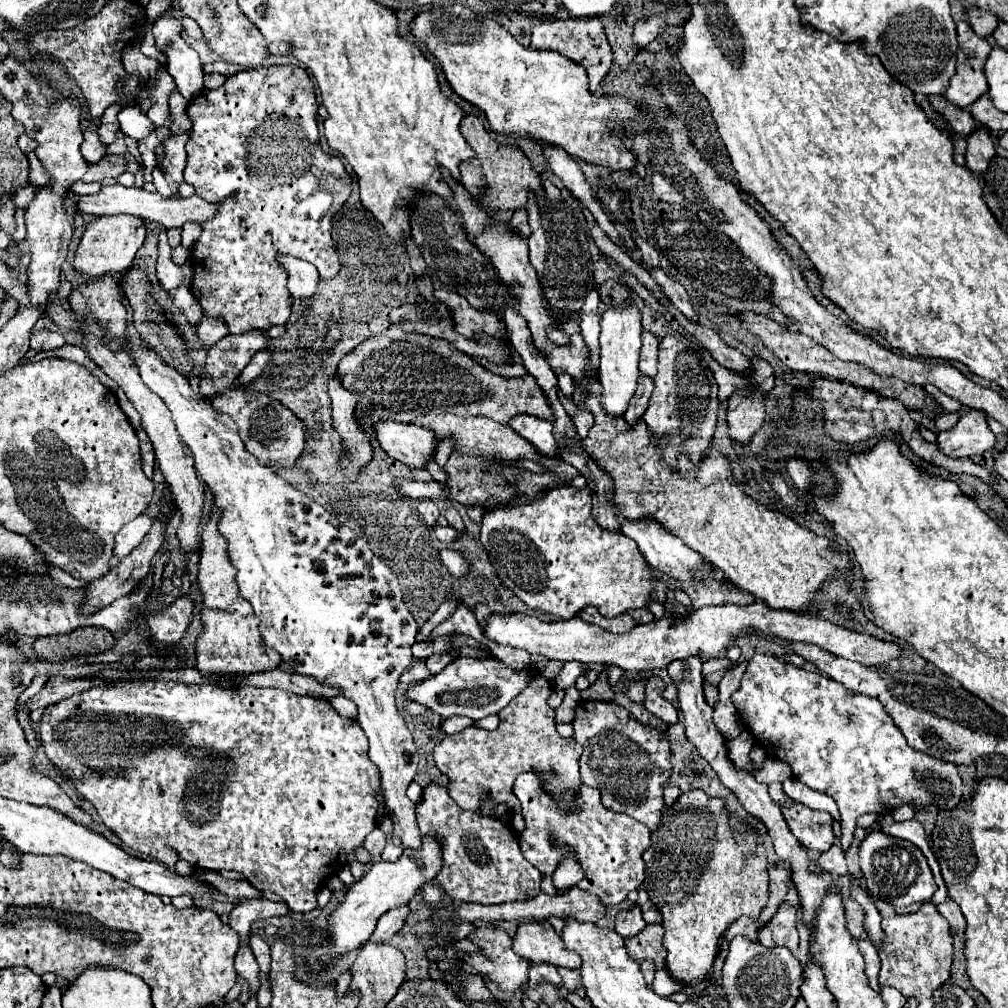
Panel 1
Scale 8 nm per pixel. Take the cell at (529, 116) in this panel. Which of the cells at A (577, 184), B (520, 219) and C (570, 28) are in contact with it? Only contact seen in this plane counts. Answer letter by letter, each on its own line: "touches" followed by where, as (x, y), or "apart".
A: touches (561, 149)
B: apart
C: touches (572, 62)

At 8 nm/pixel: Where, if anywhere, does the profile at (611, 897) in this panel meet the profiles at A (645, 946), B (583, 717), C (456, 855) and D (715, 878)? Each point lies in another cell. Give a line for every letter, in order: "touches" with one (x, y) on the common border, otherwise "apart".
A: apart
B: touches (616, 811)
C: touches (526, 857)
D: touches (643, 858)

